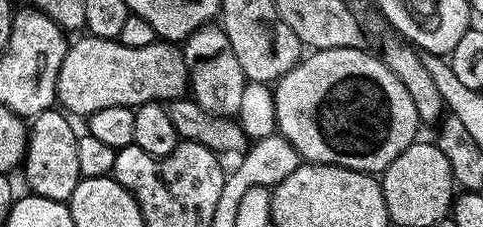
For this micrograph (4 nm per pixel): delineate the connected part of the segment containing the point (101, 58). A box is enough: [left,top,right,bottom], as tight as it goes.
[55,36,188,116]

